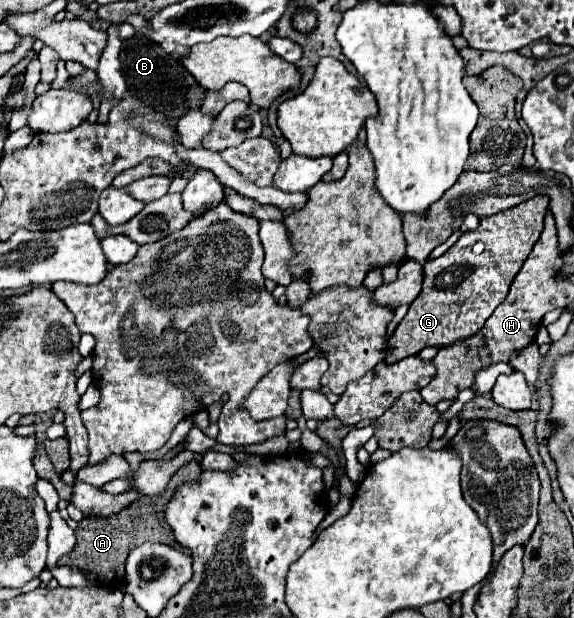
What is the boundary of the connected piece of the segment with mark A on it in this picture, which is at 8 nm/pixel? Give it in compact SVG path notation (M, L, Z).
M142 495L115 516L83 518L75 530L77 532L77 546L69 554L59 558L57 566L73 566L73 568L79 568L83 572L91 572L99 586L109 588L109 590L119 590L119 586L123 586L127 554L135 546L139 546L143 542L161 542L161 544L167 544L173 548L179 546L177 540L173 538L171 526L165 520L165 506L167 504L163 502L163 498L159 500L155 496Z

